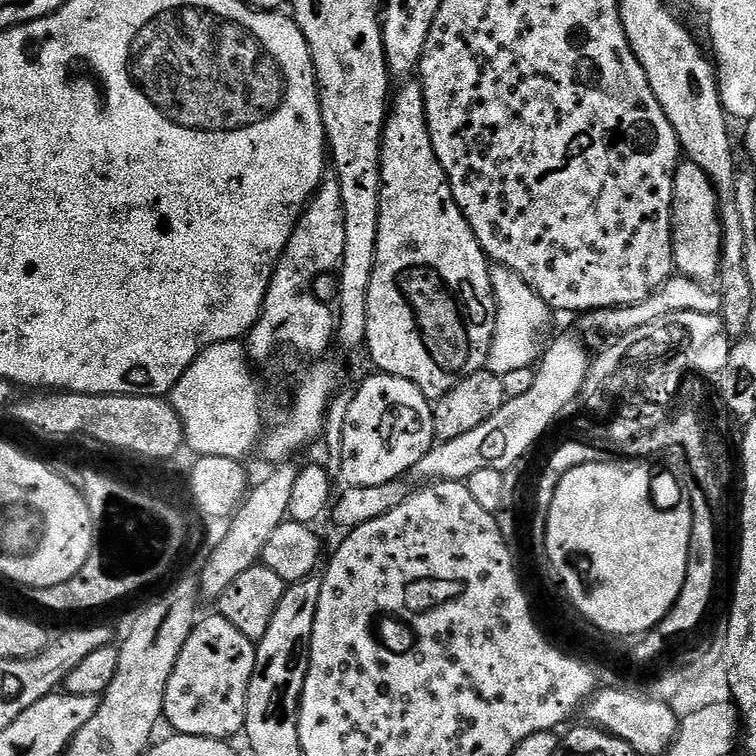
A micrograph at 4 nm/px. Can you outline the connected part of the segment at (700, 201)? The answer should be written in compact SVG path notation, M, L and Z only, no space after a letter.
M685 159L676 167L672 191L672 262L681 276L697 284L711 285L720 275L722 230L716 188L694 162Z

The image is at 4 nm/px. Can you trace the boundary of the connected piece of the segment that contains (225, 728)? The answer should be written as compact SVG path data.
M213 614L197 619L190 638L186 638L186 646L182 646L182 654L178 654L178 662L174 666L174 674L170 674L170 682L166 686L163 719L168 720L173 733L181 736L197 736L198 738L214 738L231 741L232 736L240 736L244 731L244 711L246 698L250 690L250 678L254 674L256 646L239 632L226 618Z

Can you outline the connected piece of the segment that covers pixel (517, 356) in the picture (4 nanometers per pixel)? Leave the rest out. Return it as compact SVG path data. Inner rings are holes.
M492 268L492 289L496 299L496 325L486 365L487 371L501 377L514 370L532 368L542 355L540 335L543 334L548 319L554 316L553 309L549 308L546 302L542 302L542 298L538 298L536 291L525 280L518 278L518 274L508 268Z

